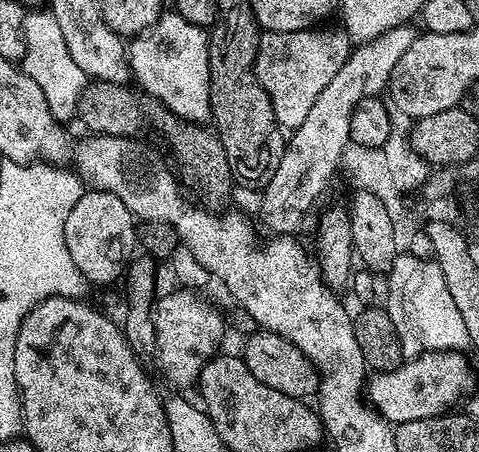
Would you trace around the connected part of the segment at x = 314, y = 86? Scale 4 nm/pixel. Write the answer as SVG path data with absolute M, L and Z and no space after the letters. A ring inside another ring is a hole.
M323 27L288 33L264 32L259 39L259 52L255 54L255 77L269 95L275 120L287 131L301 127L318 95L353 50L353 42L346 29L319 28Z

